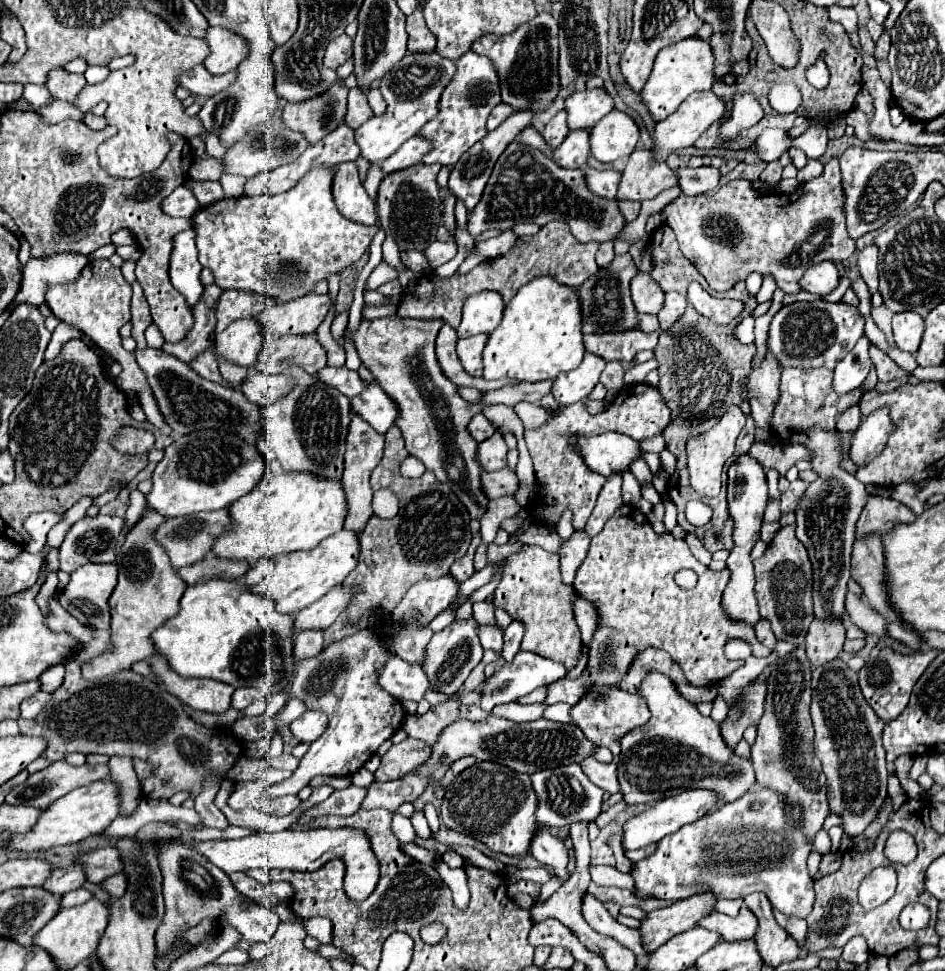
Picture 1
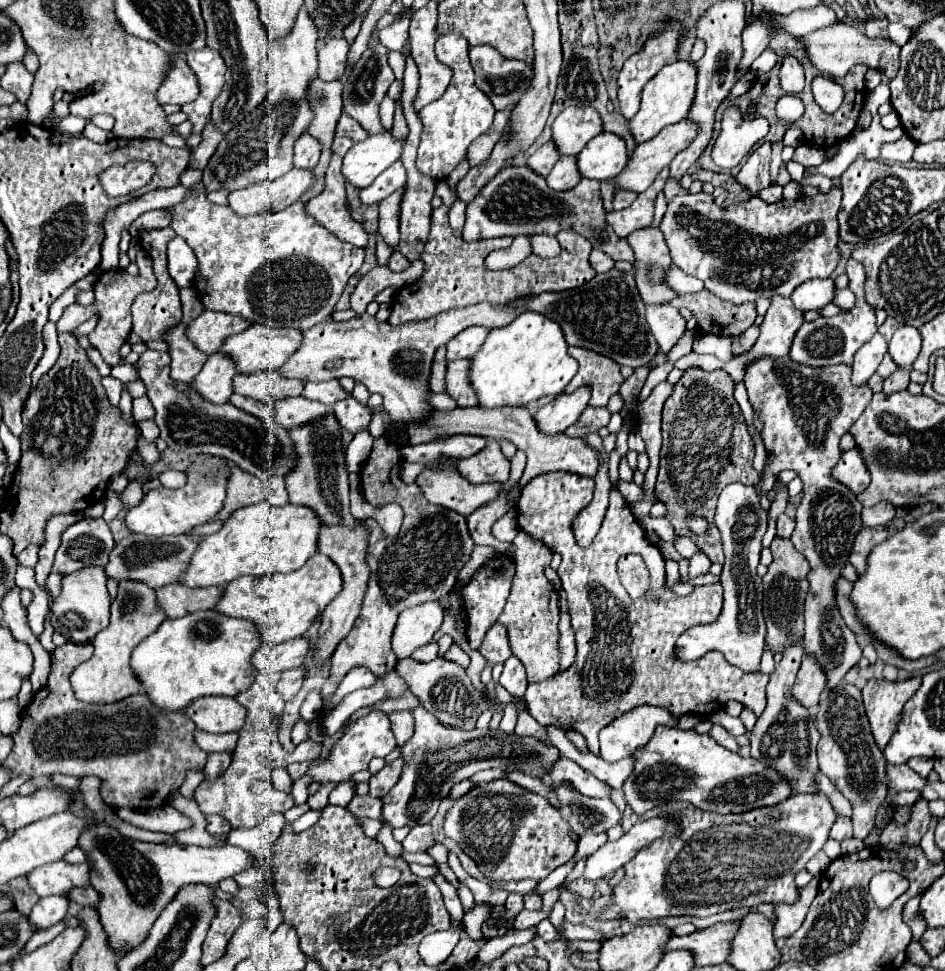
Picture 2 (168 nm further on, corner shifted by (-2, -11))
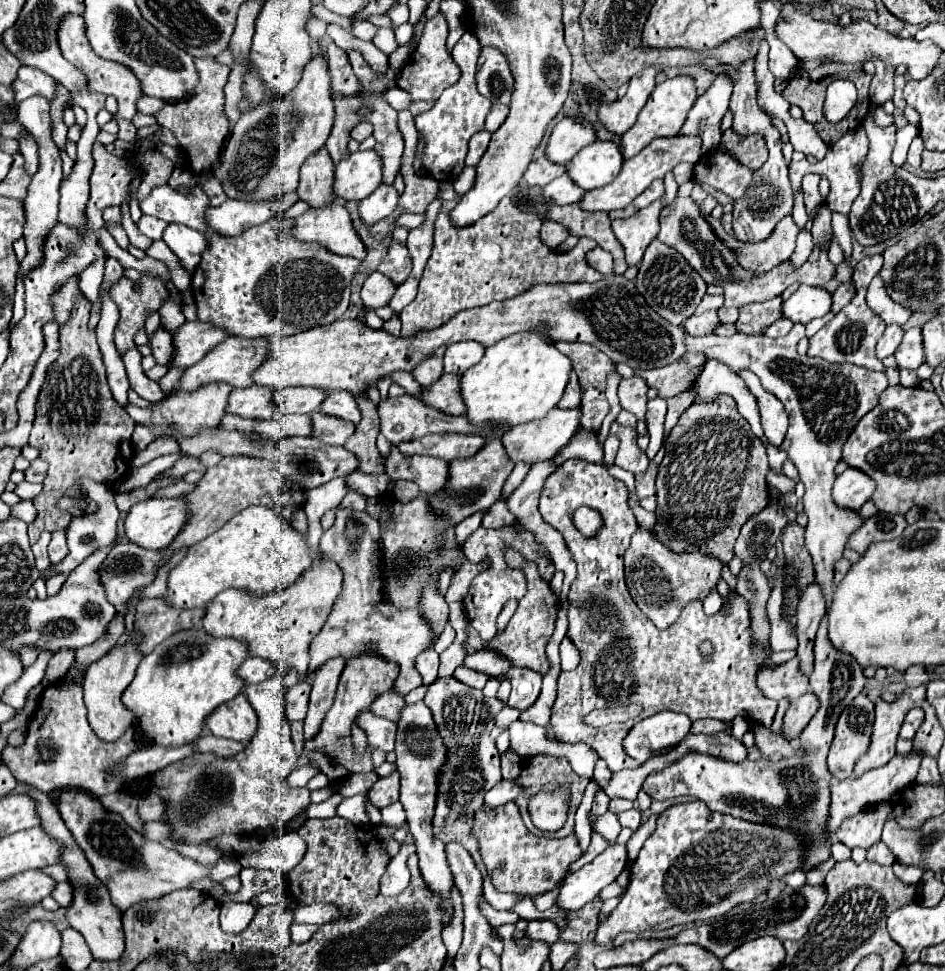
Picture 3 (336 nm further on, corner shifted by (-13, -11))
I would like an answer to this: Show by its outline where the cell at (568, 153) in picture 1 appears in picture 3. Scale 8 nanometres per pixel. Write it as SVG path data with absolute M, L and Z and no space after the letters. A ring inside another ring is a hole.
M562 174L560 178L556 178L554 182L544 186L544 198L550 204L572 204L578 202L582 198L584 190L580 186L574 186L574 182L570 182L568 174Z

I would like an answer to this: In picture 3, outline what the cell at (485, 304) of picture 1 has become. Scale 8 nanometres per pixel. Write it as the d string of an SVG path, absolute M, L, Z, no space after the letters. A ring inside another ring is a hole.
M466 340L466 342L450 344L444 354L444 372L462 374L474 364L478 364L482 354L484 354L484 346L480 342Z

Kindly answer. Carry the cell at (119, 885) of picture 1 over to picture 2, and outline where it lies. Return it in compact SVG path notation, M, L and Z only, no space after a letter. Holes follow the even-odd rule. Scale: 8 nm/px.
M91 886L73 888L73 890L65 892L65 896L69 898L69 902L77 902L83 906L97 906L99 904L99 894L95 894L95 890L91 890Z

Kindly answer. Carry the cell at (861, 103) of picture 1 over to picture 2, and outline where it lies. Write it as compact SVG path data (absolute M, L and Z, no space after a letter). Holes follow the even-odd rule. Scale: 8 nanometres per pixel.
M904 134L896 142L885 144L881 148L881 160L885 160L887 164L905 164L911 160L915 146L917 144L907 134Z

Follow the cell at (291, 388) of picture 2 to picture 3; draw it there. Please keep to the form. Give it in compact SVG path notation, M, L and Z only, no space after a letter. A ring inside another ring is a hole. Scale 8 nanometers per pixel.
M266 386L232 390L226 412L240 414L244 418L272 418L274 406L270 406L270 394L274 394L274 390Z

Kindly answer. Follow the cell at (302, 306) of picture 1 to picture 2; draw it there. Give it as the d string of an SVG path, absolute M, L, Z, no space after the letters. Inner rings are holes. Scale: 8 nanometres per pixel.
M251 324L241 334L229 336L219 346L217 352L225 354L227 358L231 358L235 362L237 374L255 374L261 370L279 370L279 366L283 366L283 362L299 348L299 338L301 338L301 330L295 330L295 328L271 328L269 330L267 326Z

